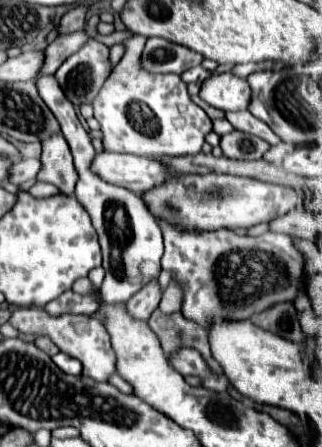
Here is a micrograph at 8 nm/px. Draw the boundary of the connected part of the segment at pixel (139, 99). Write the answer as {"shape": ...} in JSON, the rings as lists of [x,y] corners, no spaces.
{"shape":[[[132,34],[122,42],[124,56],[94,98],[94,118],[102,130],[102,152],[128,152],[148,158],[192,156],[202,150],[212,120],[192,102],[186,82],[178,74],[146,74],[138,68],[138,54],[146,38]]]}

